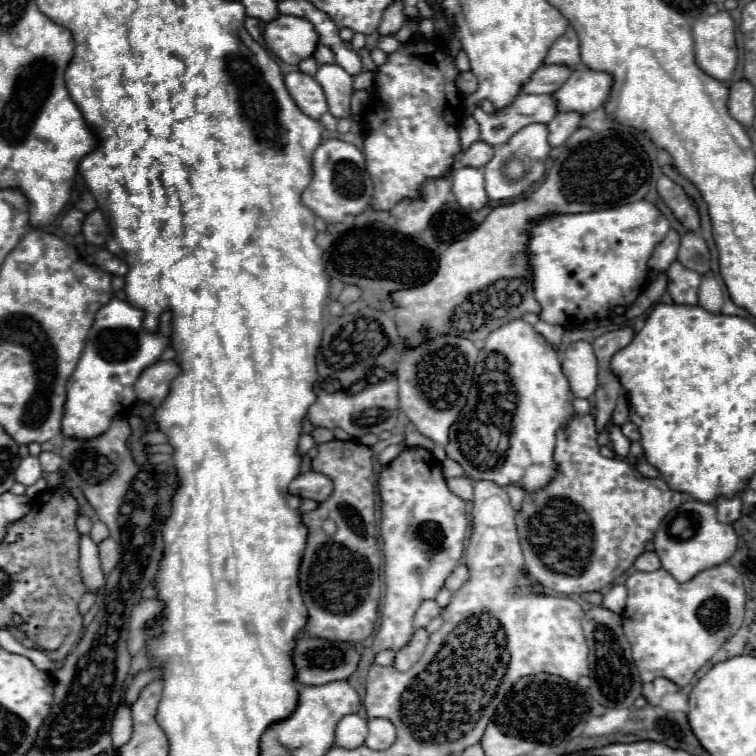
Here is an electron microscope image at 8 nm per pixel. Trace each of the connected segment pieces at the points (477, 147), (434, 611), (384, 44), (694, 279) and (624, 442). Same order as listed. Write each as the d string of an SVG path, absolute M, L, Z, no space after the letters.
M476 141L476 143L472 143L462 153L460 165L466 165L466 167L484 167L492 157L494 157L494 147L484 143L484 141Z
M424 601L420 605L420 609L416 611L416 617L414 617L414 627L420 629L420 627L426 627L434 617L440 615L440 607L436 605L436 601Z
M380 35L378 37L378 49L381 49L386 54L396 51L400 45L400 41L396 39L396 35Z
M674 261L668 267L668 291L674 303L696 305L698 285L700 285L700 275L696 271L682 267L678 261Z
M612 423L612 429L610 429L610 441L614 445L614 451L618 457L626 457L628 455L628 449L630 449L630 441L622 435L620 427Z

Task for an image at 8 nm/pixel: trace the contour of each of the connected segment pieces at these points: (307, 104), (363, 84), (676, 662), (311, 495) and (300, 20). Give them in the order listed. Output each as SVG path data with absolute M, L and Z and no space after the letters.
M292 71L284 77L284 83L286 83L286 89L290 91L290 97L294 99L294 103L308 117L320 119L328 111L324 91L312 75L306 75L302 71Z
M362 71L354 77L354 89L370 89L374 85L374 73Z
M730 563L714 565L686 583L678 583L666 569L658 569L652 573L634 571L626 579L626 589L628 589L628 601L622 613L624 631L626 639L630 639L634 663L642 675L642 681L654 681L656 677L666 677L674 681L678 687L684 687L694 679L696 671L704 663L708 663L716 655L716 651L740 629L744 619L746 591L742 587L742 575L738 575L738 571L734 571Z
M308 471L308 473L300 475L300 479L294 479L294 483L290 483L290 491L304 499L314 499L314 501L322 503L332 495L334 483L324 473Z
M278 15L264 27L268 49L288 65L298 65L318 47L318 33L304 17Z

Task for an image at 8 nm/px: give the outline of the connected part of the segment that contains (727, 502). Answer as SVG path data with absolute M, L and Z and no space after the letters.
M720 497L716 501L716 507L718 507L718 519L722 523L734 523L738 517L740 517L740 511L742 511L742 501L738 497L732 497L732 499L724 499Z

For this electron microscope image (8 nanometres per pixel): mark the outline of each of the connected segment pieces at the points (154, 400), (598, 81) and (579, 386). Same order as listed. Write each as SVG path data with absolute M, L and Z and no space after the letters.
M174 361L154 363L154 365L146 367L134 385L138 401L158 407L162 403L162 399L168 395L170 383L178 373L180 373L180 367Z
M580 67L570 79L554 93L560 111L582 111L584 115L606 103L612 91L612 75Z
M576 341L564 349L562 371L570 383L570 391L574 393L574 397L590 399L594 395L598 387L598 365L588 341Z

